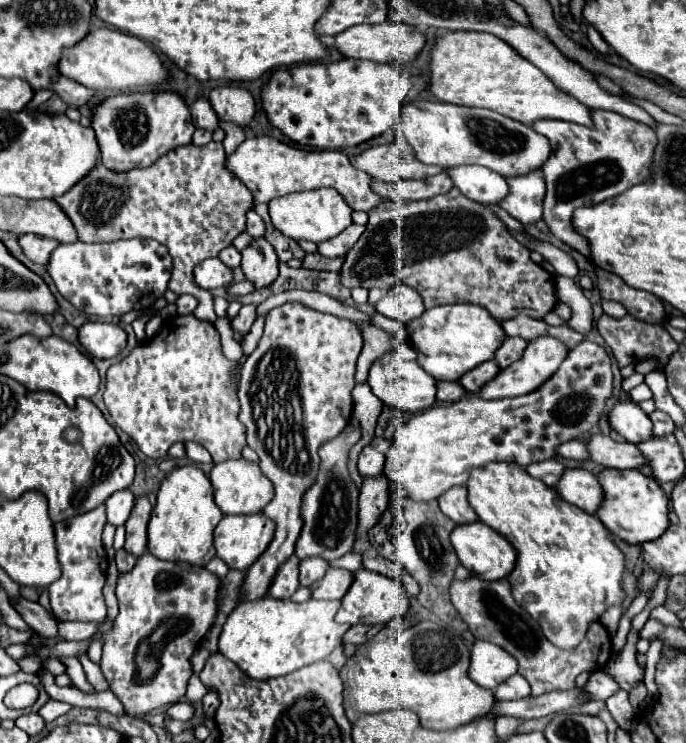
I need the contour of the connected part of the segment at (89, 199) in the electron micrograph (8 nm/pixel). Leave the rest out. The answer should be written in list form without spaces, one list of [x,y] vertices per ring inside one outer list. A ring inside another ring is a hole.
[[[211,141],[203,147],[193,143],[181,145],[159,157],[153,165],[125,173],[111,171],[99,163],[85,179],[77,181],[65,195],[53,201],[65,209],[79,239],[85,243],[143,237],[165,245],[173,259],[167,289],[177,295],[195,295],[199,299],[197,319],[207,323],[217,321],[213,295],[195,285],[193,267],[209,257],[217,257],[229,247],[245,231],[245,213],[253,209],[251,191],[225,169],[221,143]]]

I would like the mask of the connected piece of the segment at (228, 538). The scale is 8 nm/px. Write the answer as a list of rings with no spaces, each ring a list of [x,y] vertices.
[[[263,513],[225,515],[215,529],[217,557],[231,569],[245,571],[267,549],[273,531],[275,523]]]

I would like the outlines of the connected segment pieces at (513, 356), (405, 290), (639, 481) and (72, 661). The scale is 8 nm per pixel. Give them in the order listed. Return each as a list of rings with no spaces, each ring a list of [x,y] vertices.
[[[505,337],[503,345],[501,345],[501,347],[497,349],[497,353],[495,353],[495,361],[497,361],[499,369],[505,369],[505,367],[509,367],[513,361],[521,359],[525,347],[527,347],[527,341],[525,341],[525,339],[521,339],[521,337]]]
[[[403,283],[393,285],[389,289],[389,293],[375,305],[375,309],[377,309],[377,313],[391,317],[403,325],[417,319],[425,311],[421,295],[417,291],[413,291],[411,287],[405,287]]]
[[[603,469],[597,475],[603,491],[605,503],[601,505],[597,517],[601,523],[627,543],[645,543],[659,539],[669,527],[669,499],[661,485],[653,477],[645,477],[641,471],[621,471],[621,469]]]
[[[61,657],[59,658],[66,666],[66,674],[71,678],[73,684],[88,693],[95,693],[94,688],[87,681],[84,674],[82,665],[79,663],[78,659],[75,657]]]

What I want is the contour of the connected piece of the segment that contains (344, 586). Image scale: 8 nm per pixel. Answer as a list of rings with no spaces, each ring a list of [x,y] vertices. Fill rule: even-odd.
[[[327,569],[325,577],[311,585],[315,599],[343,599],[353,583],[353,573],[347,569]]]

